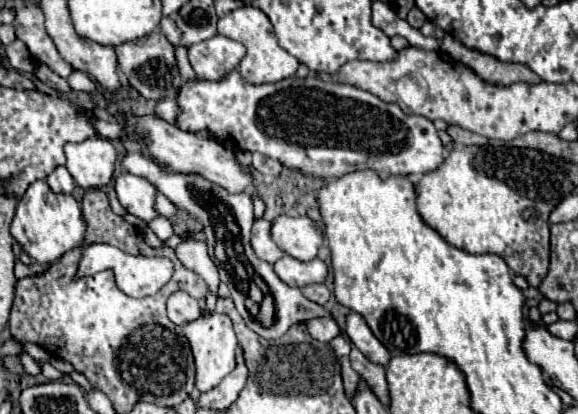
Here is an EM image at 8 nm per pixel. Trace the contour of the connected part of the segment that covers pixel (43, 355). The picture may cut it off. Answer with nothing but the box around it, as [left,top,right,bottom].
[20,343,50,363]

